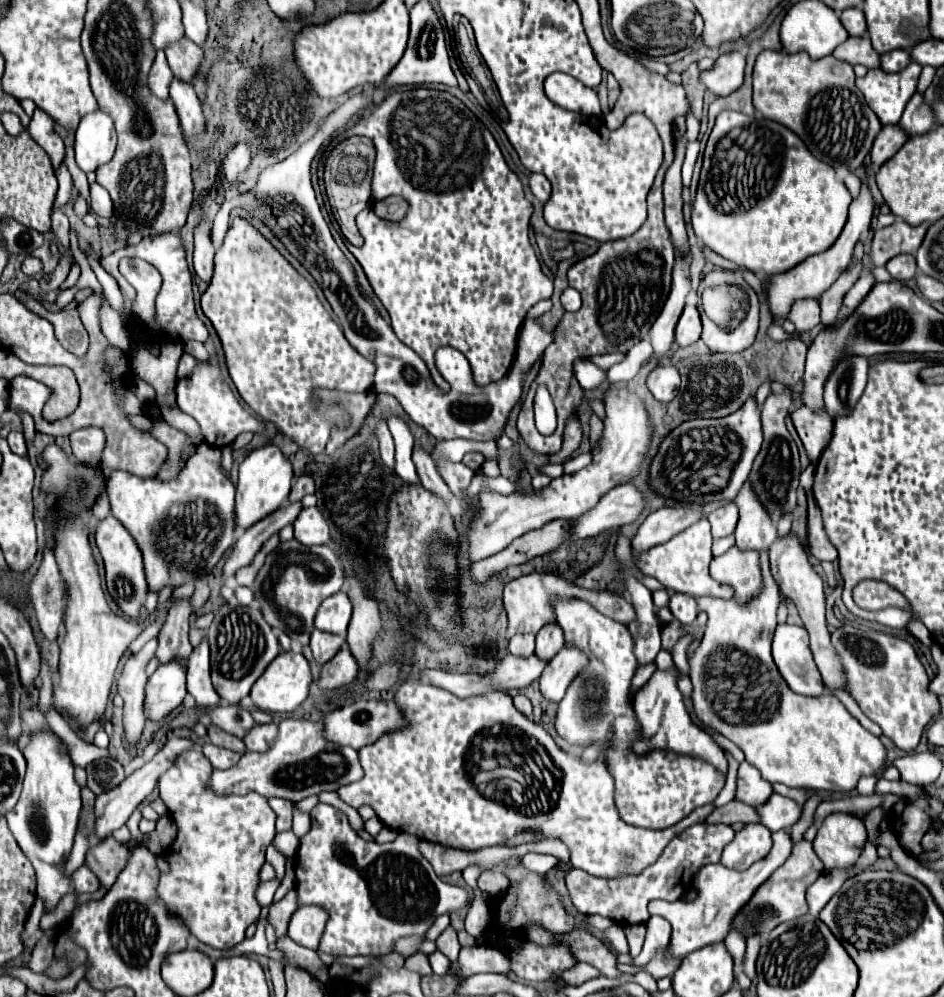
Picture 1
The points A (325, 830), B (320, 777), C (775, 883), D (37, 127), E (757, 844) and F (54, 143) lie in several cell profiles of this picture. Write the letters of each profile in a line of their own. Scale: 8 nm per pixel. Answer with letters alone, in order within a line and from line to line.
A
B
C
D F
E

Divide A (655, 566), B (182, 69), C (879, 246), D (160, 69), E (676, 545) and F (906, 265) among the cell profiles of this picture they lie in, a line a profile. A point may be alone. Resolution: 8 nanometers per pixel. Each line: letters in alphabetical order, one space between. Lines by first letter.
A E
B
C
D
F

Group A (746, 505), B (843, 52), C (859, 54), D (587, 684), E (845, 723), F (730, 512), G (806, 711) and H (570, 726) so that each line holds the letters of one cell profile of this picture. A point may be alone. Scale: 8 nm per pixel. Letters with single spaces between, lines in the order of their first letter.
A
B C
D H
E G
F

